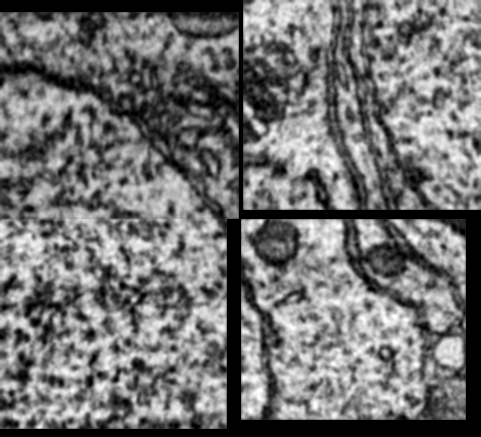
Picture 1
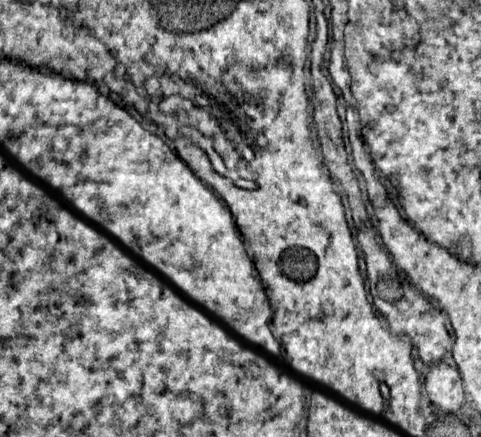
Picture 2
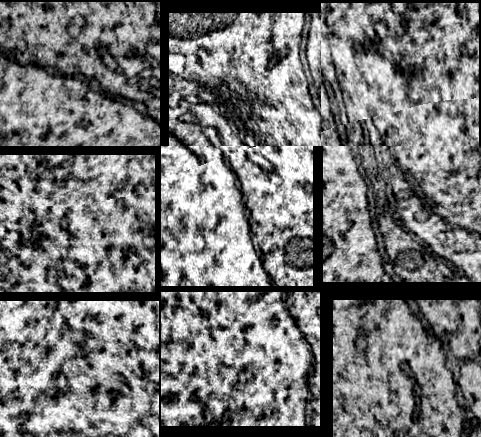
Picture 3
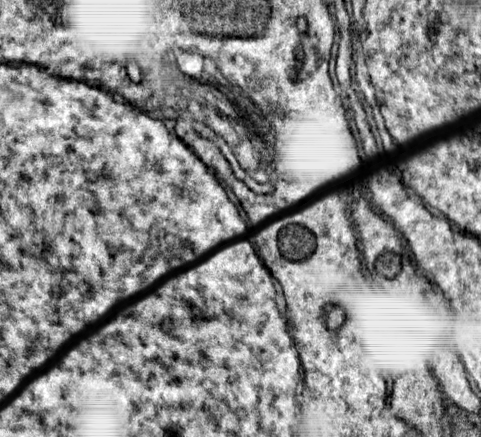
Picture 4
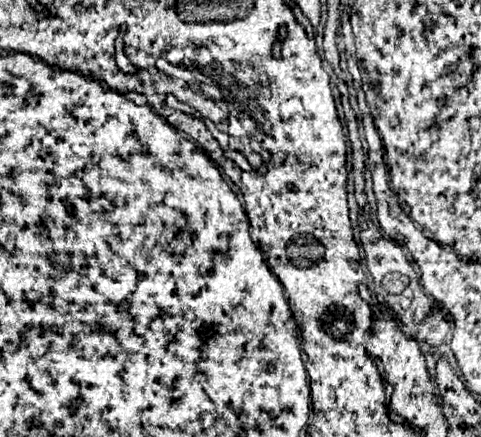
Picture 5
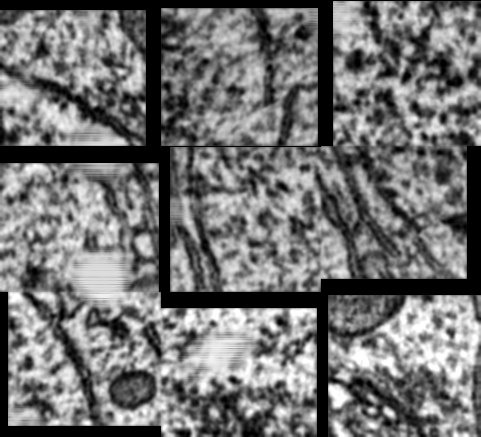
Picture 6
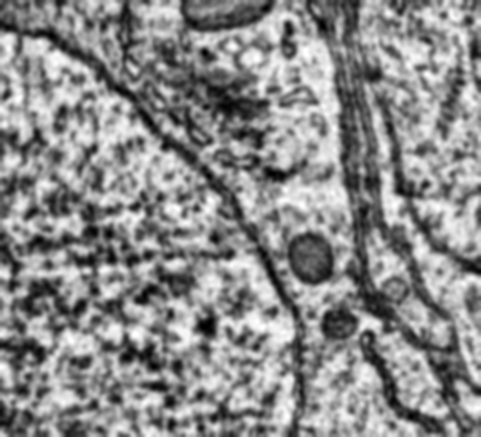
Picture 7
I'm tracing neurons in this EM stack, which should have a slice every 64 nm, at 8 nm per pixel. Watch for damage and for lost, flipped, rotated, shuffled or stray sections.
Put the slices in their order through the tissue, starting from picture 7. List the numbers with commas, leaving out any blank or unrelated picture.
7, 5, 4, 3, 2, 1, 6

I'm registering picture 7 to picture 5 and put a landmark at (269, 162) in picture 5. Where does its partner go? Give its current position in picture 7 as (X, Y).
(259, 151)

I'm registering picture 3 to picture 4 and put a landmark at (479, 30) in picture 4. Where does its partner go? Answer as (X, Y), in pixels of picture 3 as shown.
(453, 18)

